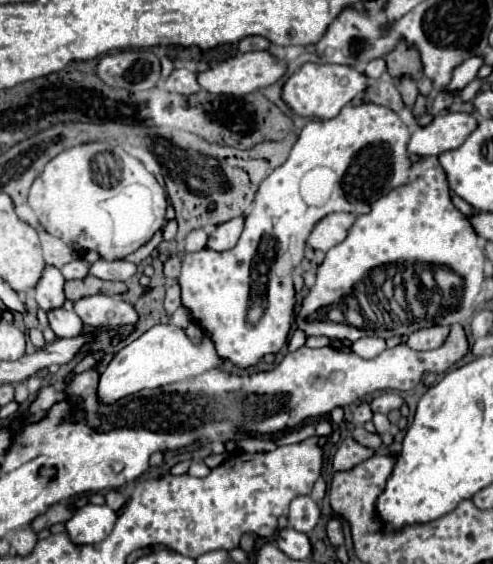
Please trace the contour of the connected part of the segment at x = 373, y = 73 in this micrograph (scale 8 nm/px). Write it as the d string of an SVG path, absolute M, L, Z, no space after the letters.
M383 58L374 59L369 63L364 71L368 78L378 78L383 71L386 71L386 63Z

